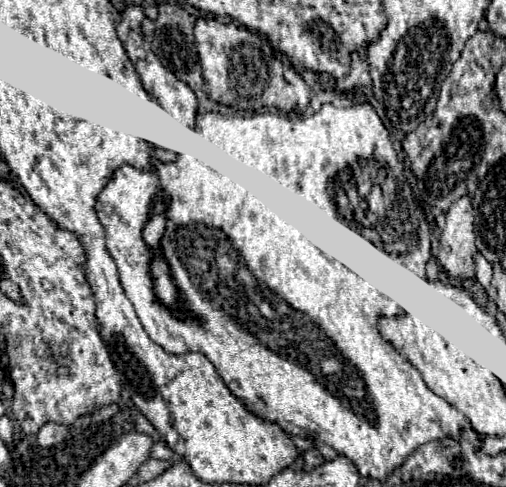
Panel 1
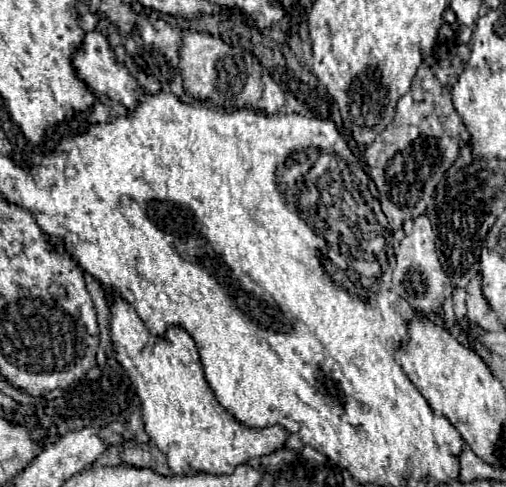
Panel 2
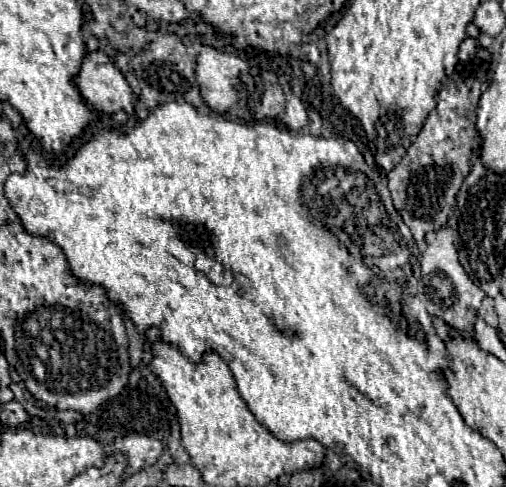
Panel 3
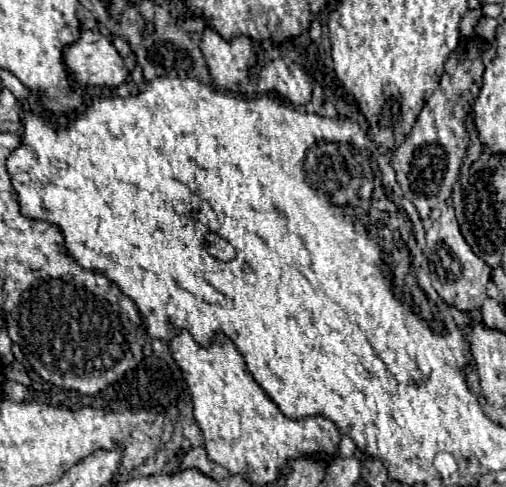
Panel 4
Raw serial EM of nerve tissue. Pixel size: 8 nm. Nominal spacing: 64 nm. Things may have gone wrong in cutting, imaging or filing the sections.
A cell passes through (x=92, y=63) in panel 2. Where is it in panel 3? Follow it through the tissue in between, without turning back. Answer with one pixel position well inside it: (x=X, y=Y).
(x=104, y=87)

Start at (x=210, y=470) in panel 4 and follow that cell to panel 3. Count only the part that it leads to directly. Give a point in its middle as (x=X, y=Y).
(x=176, y=476)

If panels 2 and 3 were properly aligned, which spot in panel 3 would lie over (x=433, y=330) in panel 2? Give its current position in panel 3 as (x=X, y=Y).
(x=463, y=336)

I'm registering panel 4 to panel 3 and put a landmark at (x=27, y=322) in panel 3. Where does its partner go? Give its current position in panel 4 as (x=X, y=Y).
(x=33, y=300)

